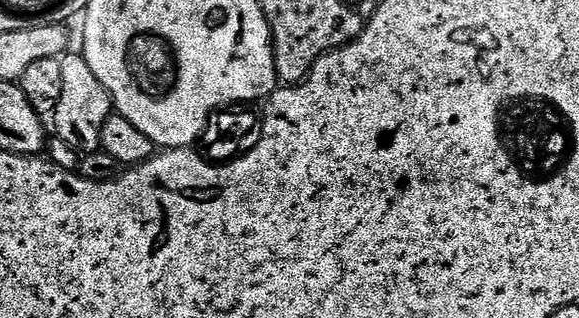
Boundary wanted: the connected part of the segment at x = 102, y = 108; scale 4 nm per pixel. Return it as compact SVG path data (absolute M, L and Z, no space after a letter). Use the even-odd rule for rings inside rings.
M69 52L61 58L63 64L63 96L59 96L59 108L51 115L51 126L55 129L56 137L67 142L71 148L77 150L79 155L95 154L101 150L101 133L103 132L103 124L109 119L110 114L114 113L113 98L109 94L107 88L103 88L103 84L99 84L99 76L95 76L95 72L91 72L91 64L87 64L84 53Z

